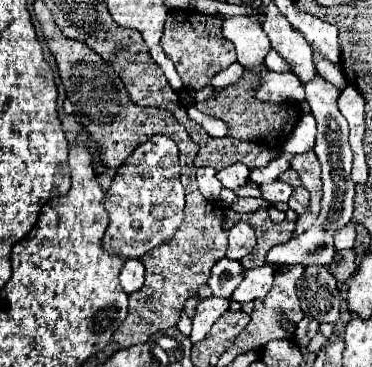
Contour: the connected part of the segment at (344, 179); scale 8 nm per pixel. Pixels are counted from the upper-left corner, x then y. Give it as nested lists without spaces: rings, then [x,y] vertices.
[[[315,78],[311,82],[305,84],[305,92],[307,92],[307,102],[311,106],[311,114],[317,120],[317,142],[313,152],[317,154],[323,174],[323,198],[321,198],[321,212],[315,220],[315,224],[303,232],[301,236],[291,238],[285,244],[277,244],[267,252],[267,266],[281,266],[281,264],[315,264],[315,266],[325,266],[331,264],[331,258],[335,254],[335,246],[333,246],[333,234],[347,226],[351,222],[351,214],[353,214],[353,196],[355,196],[355,184],[351,180],[351,162],[353,162],[353,152],[349,148],[349,128],[347,128],[347,120],[343,118],[343,114],[337,108],[337,98],[339,92],[333,84],[329,84],[323,78]]]

